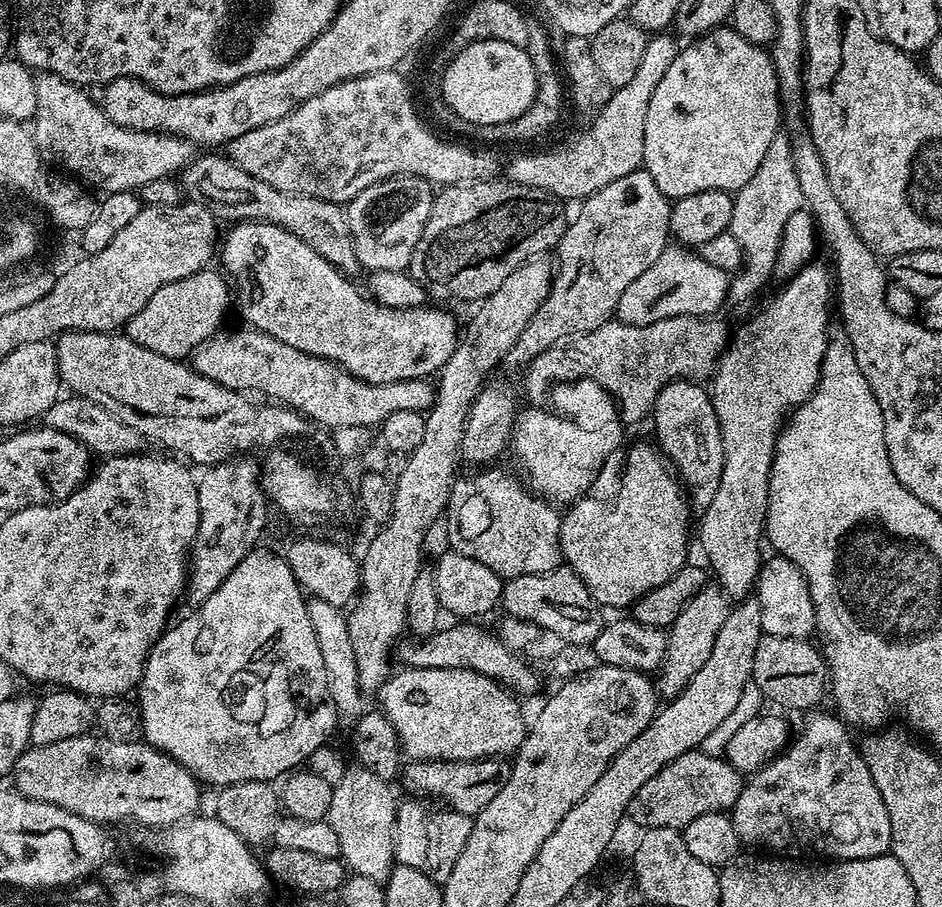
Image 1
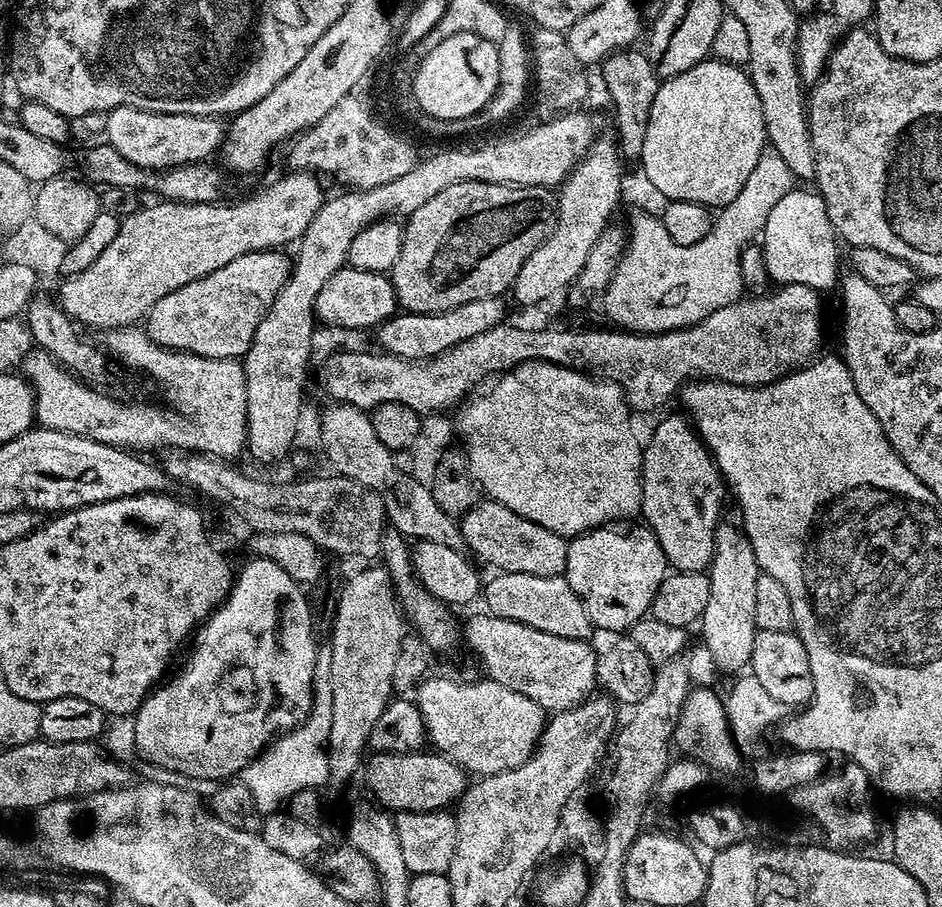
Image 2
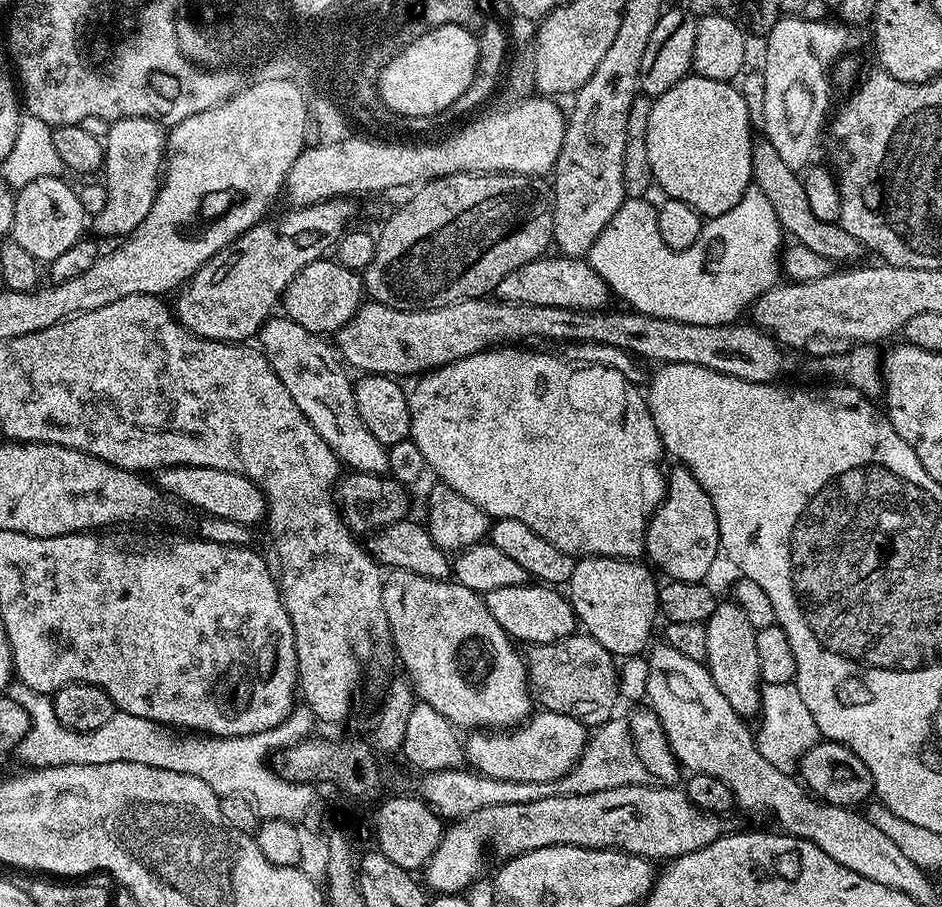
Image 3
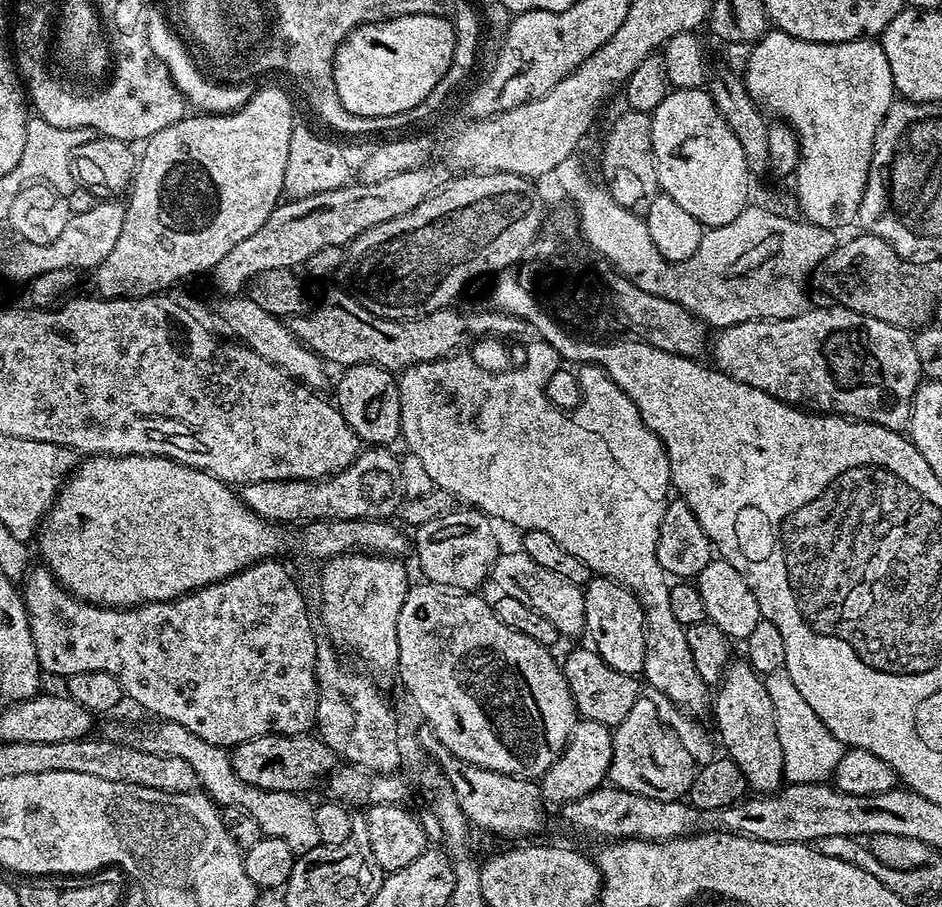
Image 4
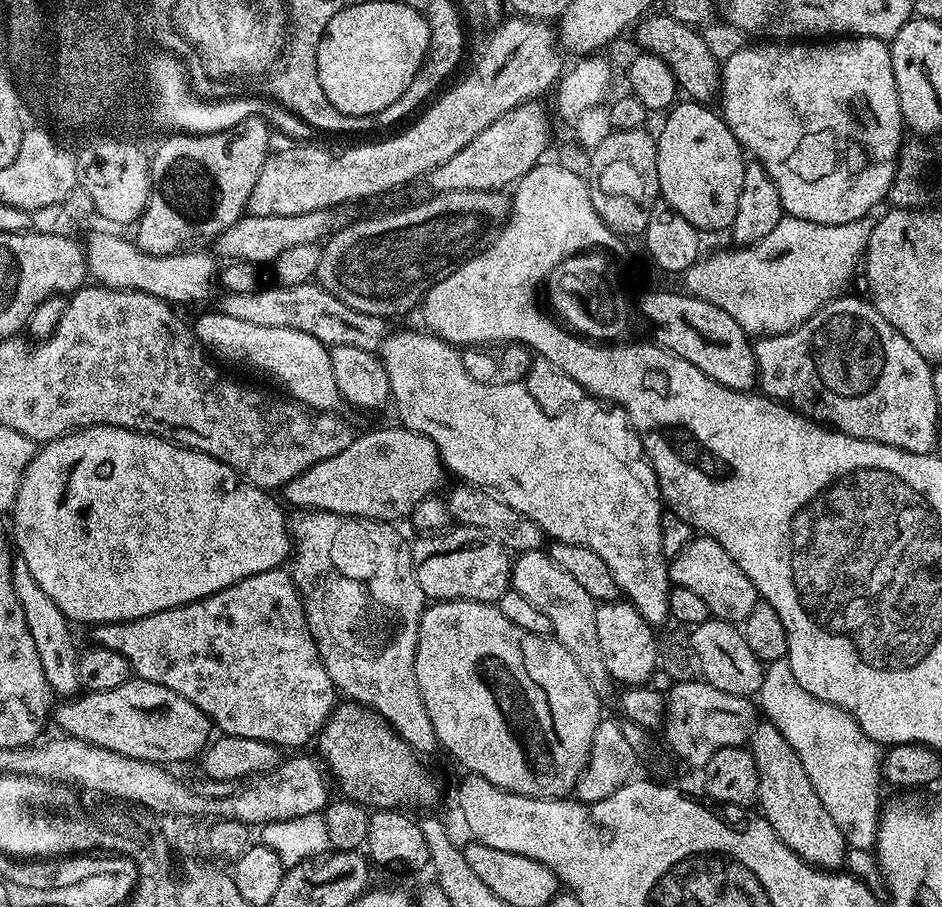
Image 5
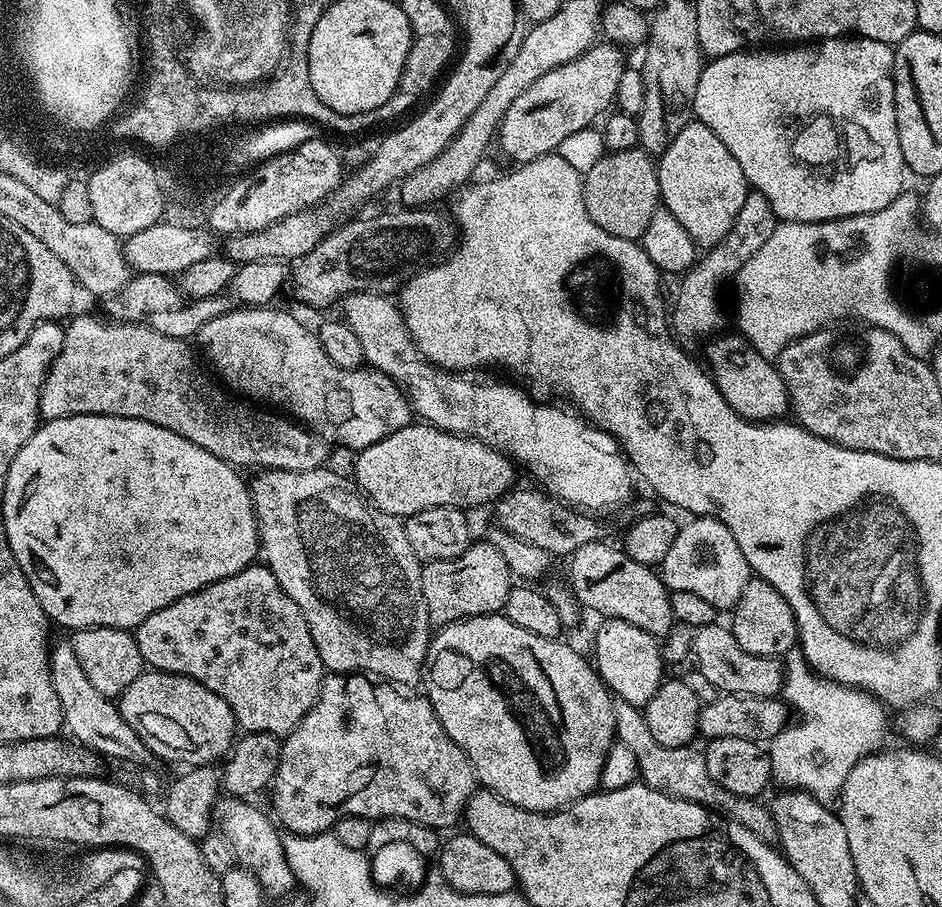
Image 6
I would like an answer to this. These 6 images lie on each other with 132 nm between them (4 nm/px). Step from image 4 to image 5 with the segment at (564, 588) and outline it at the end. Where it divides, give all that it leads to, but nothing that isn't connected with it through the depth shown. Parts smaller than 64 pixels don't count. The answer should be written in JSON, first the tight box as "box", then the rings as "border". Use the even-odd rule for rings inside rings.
{"box":[510,551,614,698],"border":[[[547,551],[521,552],[511,561],[512,575],[510,587],[518,590],[522,598],[528,599],[531,604],[538,606],[546,618],[550,618],[554,638],[574,657],[578,662],[578,670],[582,670],[586,682],[596,691],[597,696],[607,698],[614,689],[612,676],[606,670],[606,661],[602,659],[602,646],[598,643],[598,626],[596,625],[597,601],[586,594],[586,589],[573,578],[566,574],[562,566],[558,566]]]}

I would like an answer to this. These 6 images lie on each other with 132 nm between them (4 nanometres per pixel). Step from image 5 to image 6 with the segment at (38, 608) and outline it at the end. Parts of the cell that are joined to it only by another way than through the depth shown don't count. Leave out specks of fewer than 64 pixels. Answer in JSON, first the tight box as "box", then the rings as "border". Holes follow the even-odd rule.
{"box":[48,640,150,765],"border":[[[64,640],[51,647],[49,651],[48,665],[50,666],[51,684],[54,686],[55,694],[58,695],[60,702],[61,719],[65,729],[70,730],[71,736],[81,747],[87,748],[89,751],[95,752],[101,757],[108,756],[116,760],[130,762],[132,764],[144,765],[150,760],[150,753],[145,742],[139,736],[135,728],[121,718],[117,703],[106,697],[100,690],[95,689],[87,678],[85,670],[83,670],[78,656],[74,654],[73,646],[69,641]]]}

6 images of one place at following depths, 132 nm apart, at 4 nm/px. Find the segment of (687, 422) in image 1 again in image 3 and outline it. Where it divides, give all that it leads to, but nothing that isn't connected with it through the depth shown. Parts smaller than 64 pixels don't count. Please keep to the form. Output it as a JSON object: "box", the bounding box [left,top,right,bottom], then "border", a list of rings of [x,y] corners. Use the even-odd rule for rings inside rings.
{"box":[644,466,722,582],"border":[[[676,466],[673,472],[667,473],[664,500],[648,521],[644,551],[647,559],[657,569],[660,567],[668,580],[704,582],[709,579],[708,571],[715,566],[716,555],[719,557],[722,552],[718,514],[714,514],[714,502],[710,502],[710,494],[698,486],[698,478],[694,478],[688,468]]]}

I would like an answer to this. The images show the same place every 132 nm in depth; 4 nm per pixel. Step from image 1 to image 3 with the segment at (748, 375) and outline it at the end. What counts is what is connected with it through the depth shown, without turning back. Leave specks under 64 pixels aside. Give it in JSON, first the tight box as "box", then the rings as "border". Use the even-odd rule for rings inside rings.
{"box":[704,602,762,718],"border":[[[734,602],[717,603],[714,614],[704,624],[706,630],[706,667],[714,678],[714,686],[726,694],[726,702],[734,706],[737,714],[745,718],[755,717],[760,710],[762,681],[758,670],[757,629],[750,626],[750,618]]]}

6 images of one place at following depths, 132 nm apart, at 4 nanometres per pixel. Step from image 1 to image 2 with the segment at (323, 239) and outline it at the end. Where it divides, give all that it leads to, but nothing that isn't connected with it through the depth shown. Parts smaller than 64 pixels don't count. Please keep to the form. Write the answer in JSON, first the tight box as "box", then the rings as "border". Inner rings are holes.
{"box":[80,142,220,204],"border":[[[107,142],[88,148],[81,158],[80,164],[87,179],[93,185],[100,184],[104,188],[145,188],[148,192],[157,192],[161,201],[177,200],[179,204],[214,204],[217,203],[216,191],[220,188],[220,172],[212,162],[197,162],[195,164],[176,164],[172,168],[153,170],[143,168],[118,154],[114,146]]]}

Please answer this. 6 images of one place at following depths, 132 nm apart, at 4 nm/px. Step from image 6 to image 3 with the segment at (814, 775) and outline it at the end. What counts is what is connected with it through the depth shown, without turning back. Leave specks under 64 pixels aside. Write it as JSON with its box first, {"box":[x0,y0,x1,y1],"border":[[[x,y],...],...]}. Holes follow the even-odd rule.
{"box":[754,683,821,773],"border":[[[795,683],[764,684],[761,687],[759,720],[760,729],[757,727],[754,732],[756,745],[762,758],[766,758],[774,770],[795,773],[806,752],[821,743],[818,722],[814,722],[814,714],[810,714],[806,702],[802,702],[802,694],[798,694]]]}

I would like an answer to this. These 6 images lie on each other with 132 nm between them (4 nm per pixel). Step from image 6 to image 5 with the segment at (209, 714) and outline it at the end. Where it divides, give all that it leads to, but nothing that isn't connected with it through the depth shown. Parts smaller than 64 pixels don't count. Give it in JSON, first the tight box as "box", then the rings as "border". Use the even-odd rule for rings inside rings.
{"box":[54,678,214,766],"border":[[[129,678],[122,686],[114,686],[114,690],[85,691],[60,703],[54,708],[54,724],[56,720],[63,735],[118,754],[149,760],[151,764],[174,766],[172,764],[179,760],[199,757],[208,747],[214,732],[212,721],[206,713],[198,710],[198,706],[174,694],[174,690],[158,686],[158,682],[139,678]]]}

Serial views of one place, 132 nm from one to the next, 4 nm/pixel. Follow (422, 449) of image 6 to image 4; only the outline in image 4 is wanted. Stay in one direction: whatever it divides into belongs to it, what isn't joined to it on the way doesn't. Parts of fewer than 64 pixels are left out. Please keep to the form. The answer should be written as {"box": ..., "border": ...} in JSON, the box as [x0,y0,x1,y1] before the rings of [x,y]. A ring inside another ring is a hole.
{"box":[238,446,400,520],"border":[[[368,446],[350,466],[322,480],[263,480],[250,482],[239,489],[238,495],[254,514],[263,520],[382,520],[397,511],[396,479],[400,468],[384,446]]]}

